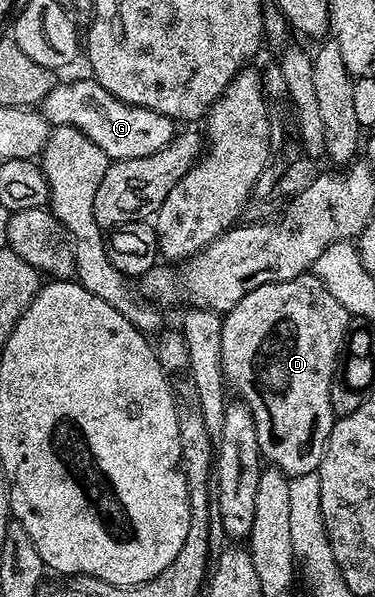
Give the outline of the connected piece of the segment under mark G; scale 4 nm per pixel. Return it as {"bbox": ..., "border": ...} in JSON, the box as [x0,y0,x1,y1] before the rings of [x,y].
{"bbox":[40,77,176,161],"border":[[[93,77],[74,79],[71,83],[55,82],[52,93],[42,99],[40,110],[54,127],[80,129],[93,143],[100,145],[100,149],[104,149],[111,161],[160,153],[176,134],[175,120],[164,113],[120,101]]]}

